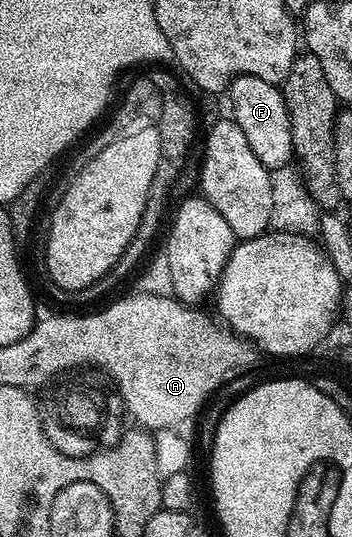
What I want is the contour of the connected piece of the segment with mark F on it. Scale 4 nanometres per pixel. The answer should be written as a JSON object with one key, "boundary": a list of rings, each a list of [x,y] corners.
{"boundary":[[[239,75],[230,82],[228,92],[234,101],[232,120],[242,129],[258,161],[269,171],[289,166],[294,157],[292,130],[281,88],[275,83],[263,81],[260,77]]]}

